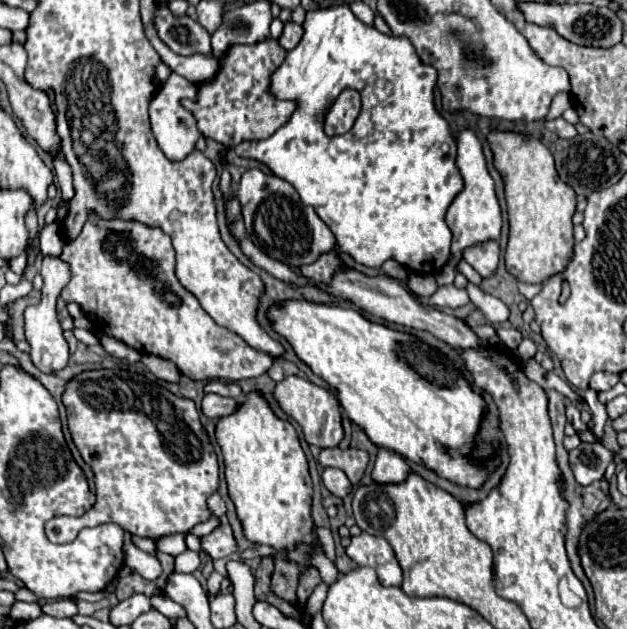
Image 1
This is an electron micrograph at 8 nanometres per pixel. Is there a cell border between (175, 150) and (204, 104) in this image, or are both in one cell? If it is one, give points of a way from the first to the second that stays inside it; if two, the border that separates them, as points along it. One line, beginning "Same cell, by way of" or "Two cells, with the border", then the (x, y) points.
Two cells, with the border (196, 84), (196, 99), (183, 99), (181, 103), (186, 110), (192, 112), (196, 119), (198, 130), (203, 135)

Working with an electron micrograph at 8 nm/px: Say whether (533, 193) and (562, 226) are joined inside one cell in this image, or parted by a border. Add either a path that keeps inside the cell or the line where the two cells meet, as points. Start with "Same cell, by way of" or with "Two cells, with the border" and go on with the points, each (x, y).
Same cell, by way of (542, 211)

